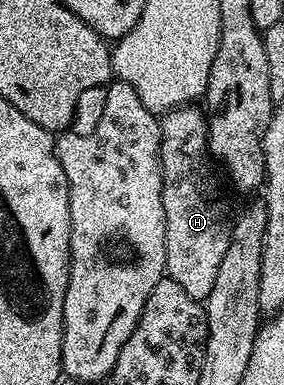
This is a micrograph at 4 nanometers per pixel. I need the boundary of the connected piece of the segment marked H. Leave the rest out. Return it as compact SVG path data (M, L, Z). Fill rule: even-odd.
M183 105L161 118L162 198L166 216L166 272L192 299L205 302L216 284L224 251L228 251L232 213L226 210L218 177L208 152L208 122L201 108Z

